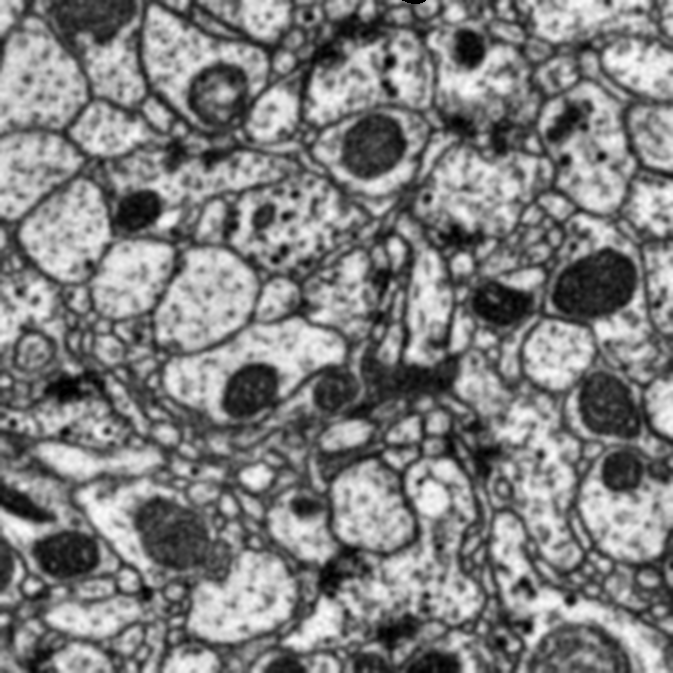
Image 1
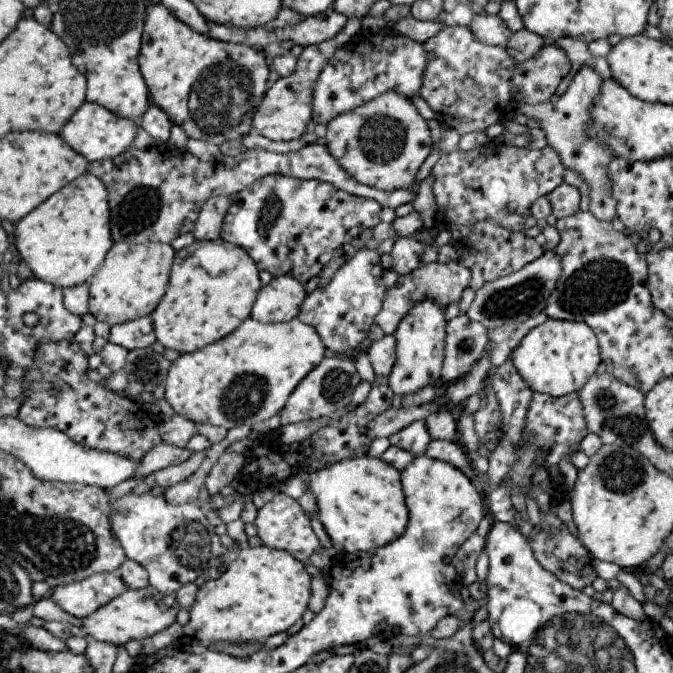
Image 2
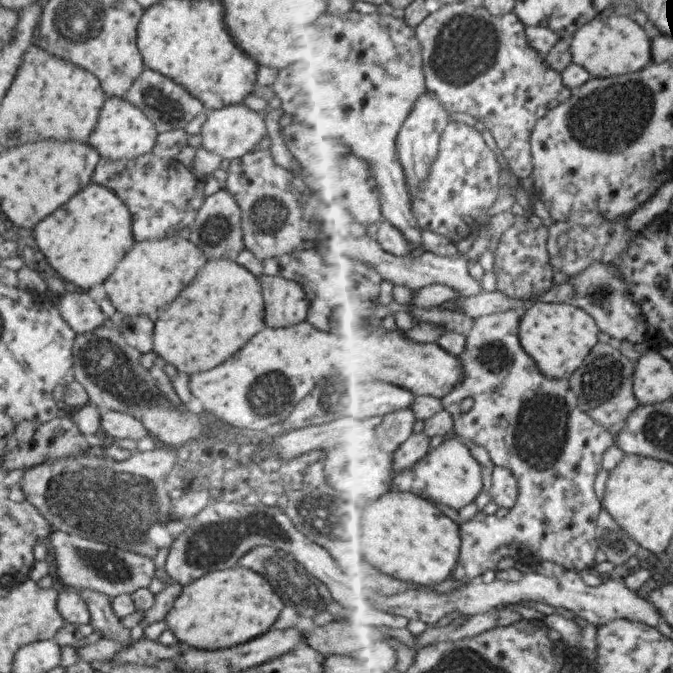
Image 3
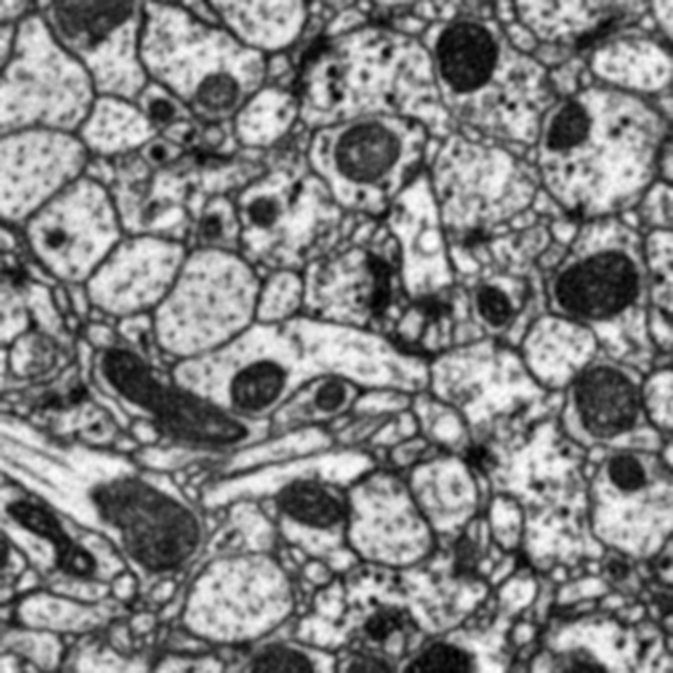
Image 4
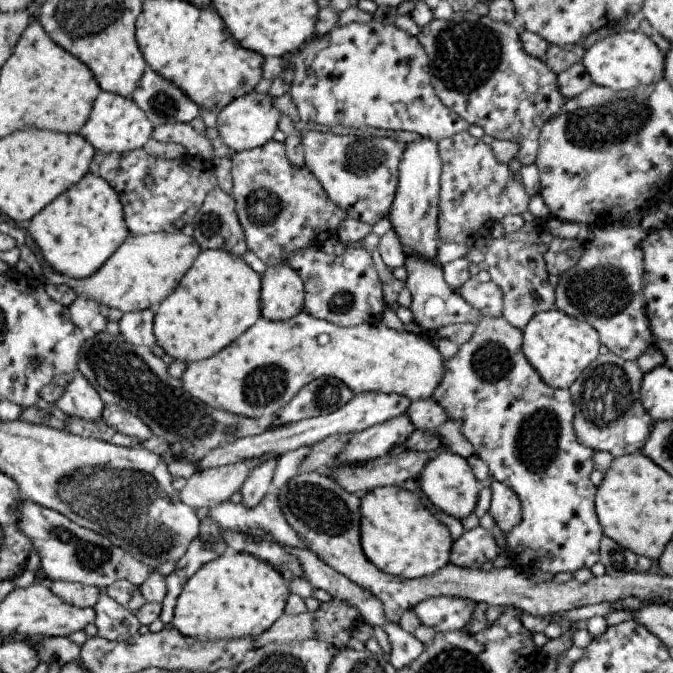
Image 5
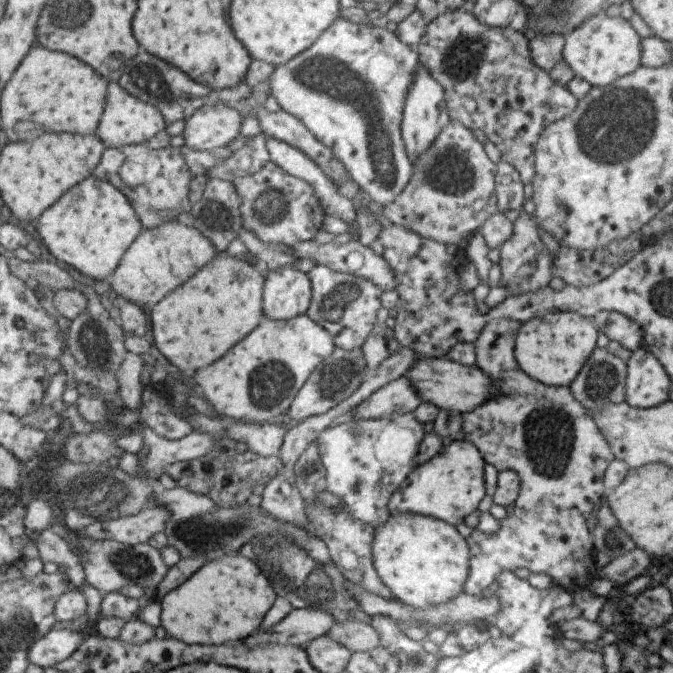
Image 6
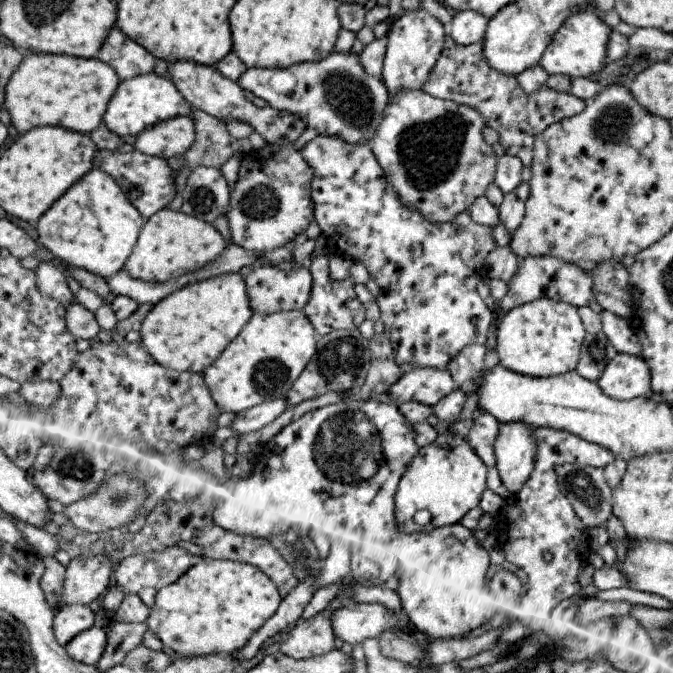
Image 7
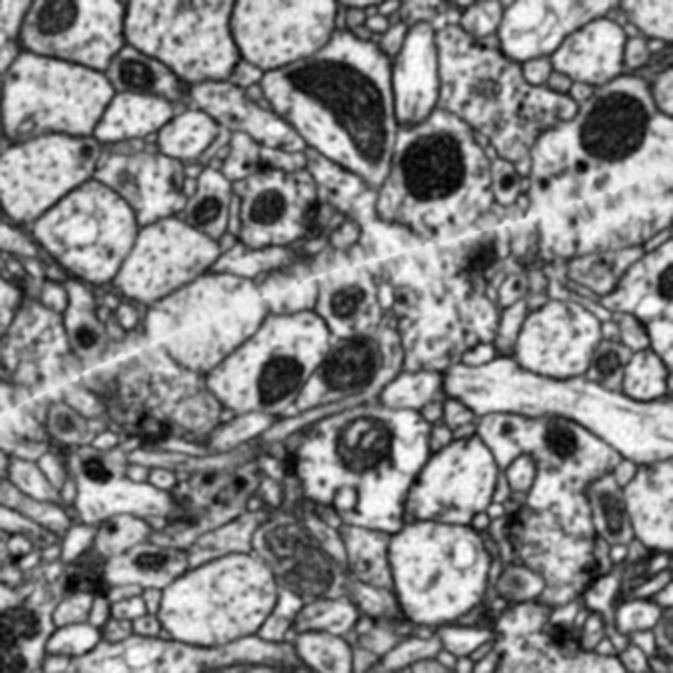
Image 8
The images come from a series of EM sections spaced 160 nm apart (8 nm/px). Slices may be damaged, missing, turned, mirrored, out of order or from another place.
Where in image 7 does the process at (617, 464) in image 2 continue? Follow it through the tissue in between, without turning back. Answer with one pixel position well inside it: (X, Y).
(663, 498)

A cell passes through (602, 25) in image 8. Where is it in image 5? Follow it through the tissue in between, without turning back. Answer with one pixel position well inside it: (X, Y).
(624, 61)

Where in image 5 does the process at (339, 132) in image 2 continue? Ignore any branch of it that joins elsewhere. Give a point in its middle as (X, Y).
(362, 175)

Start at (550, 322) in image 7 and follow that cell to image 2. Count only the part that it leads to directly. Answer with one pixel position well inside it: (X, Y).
(558, 356)

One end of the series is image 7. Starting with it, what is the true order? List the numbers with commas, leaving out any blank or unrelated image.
7, 8, 6, 3, 5, 4, 1, 2

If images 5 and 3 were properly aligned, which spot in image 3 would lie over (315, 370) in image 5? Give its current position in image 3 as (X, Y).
(317, 378)

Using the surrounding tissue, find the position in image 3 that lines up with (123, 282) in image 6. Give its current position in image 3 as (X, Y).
(124, 290)

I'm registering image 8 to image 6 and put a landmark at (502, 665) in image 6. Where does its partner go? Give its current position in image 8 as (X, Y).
(508, 663)

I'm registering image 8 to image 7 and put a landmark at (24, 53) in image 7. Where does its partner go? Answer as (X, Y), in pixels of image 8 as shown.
(24, 57)

